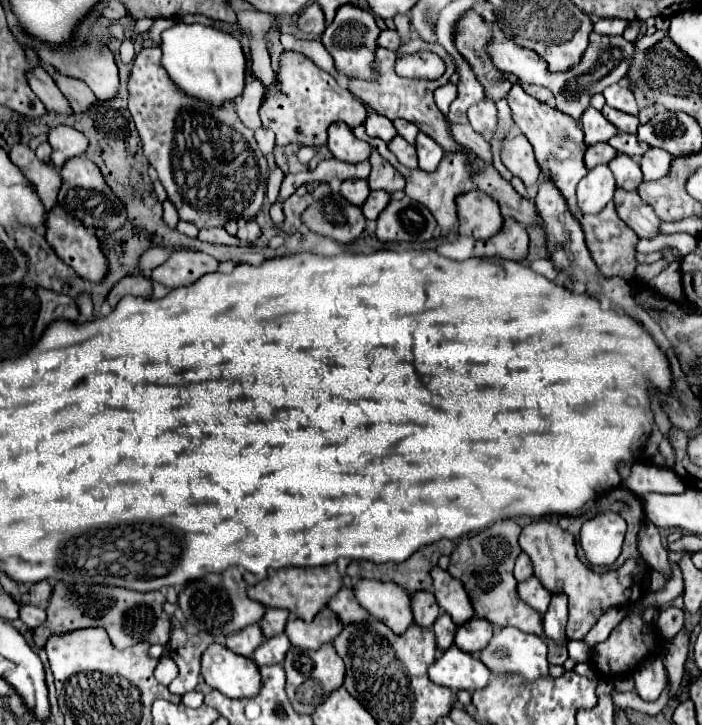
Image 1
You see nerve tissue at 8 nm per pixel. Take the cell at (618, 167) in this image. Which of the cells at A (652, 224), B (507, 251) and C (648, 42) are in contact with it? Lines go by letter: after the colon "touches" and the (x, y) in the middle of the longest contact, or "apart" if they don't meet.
A: touches (626, 189)
B: apart
C: apart

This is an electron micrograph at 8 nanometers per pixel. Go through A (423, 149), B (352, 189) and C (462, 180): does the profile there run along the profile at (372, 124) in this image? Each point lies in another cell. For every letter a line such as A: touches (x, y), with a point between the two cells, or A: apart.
A: apart
B: apart
C: touches (373, 136)

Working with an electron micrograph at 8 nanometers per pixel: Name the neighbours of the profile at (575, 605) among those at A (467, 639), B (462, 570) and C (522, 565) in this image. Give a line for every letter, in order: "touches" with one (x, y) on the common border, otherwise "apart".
A: apart
B: touches (518, 541)
C: touches (530, 560)

